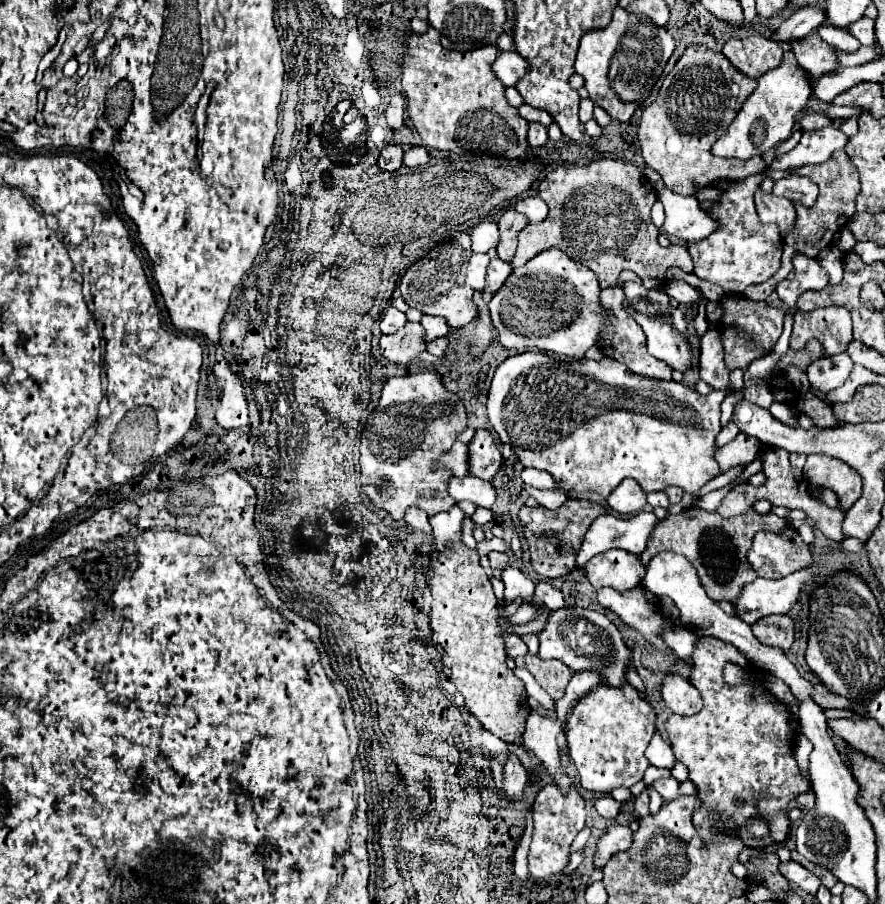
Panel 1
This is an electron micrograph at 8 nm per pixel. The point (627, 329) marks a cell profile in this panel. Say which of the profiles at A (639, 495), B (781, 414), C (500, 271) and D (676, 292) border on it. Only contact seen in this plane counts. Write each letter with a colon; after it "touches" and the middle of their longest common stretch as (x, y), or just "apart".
A: apart
B: apart
C: apart
D: apart

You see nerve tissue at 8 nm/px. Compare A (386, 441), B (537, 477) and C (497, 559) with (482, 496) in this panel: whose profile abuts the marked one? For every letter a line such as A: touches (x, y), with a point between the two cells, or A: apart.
A: touches (448, 491)
B: apart
C: apart

